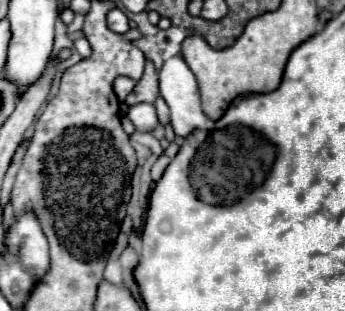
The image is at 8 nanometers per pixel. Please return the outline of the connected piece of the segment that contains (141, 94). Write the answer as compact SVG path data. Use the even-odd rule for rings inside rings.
M148 60L144 76L138 80L132 94L128 94L126 102L128 102L128 106L132 106L138 102L154 102L156 98L158 98L158 72L156 72L154 64Z

